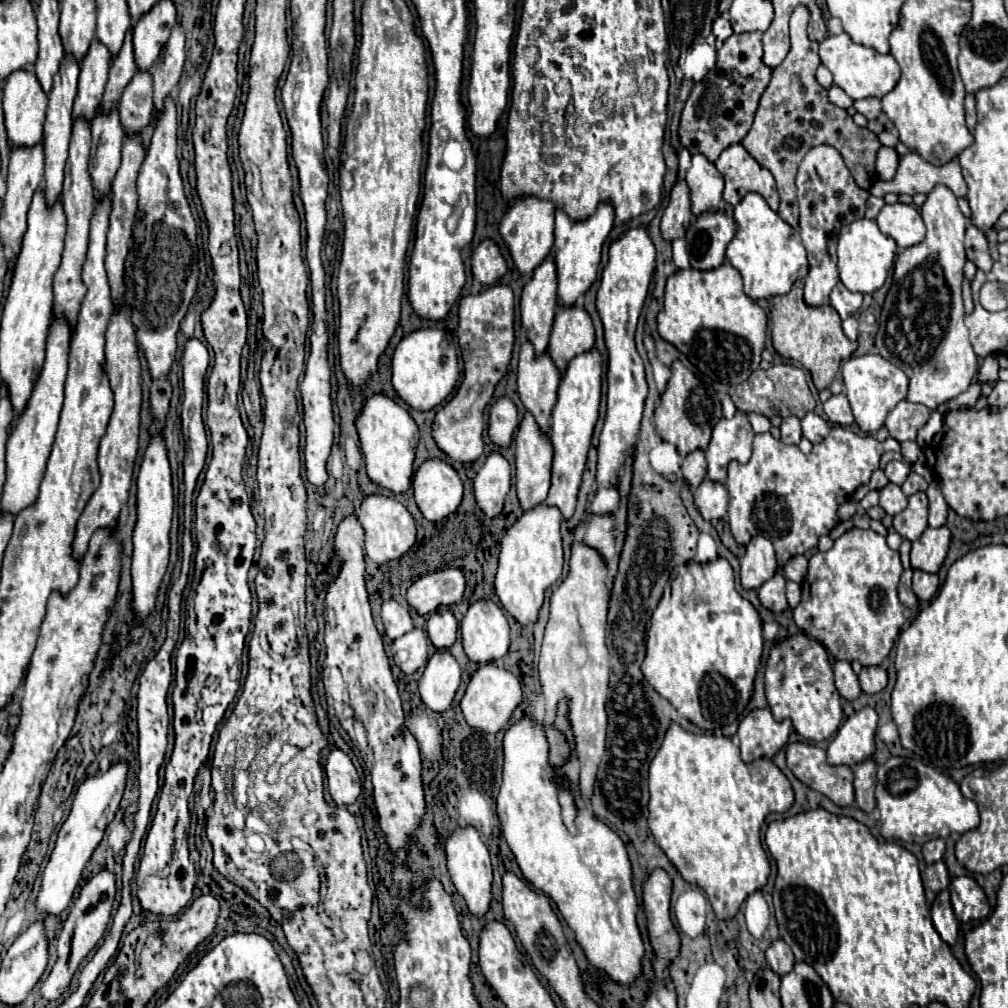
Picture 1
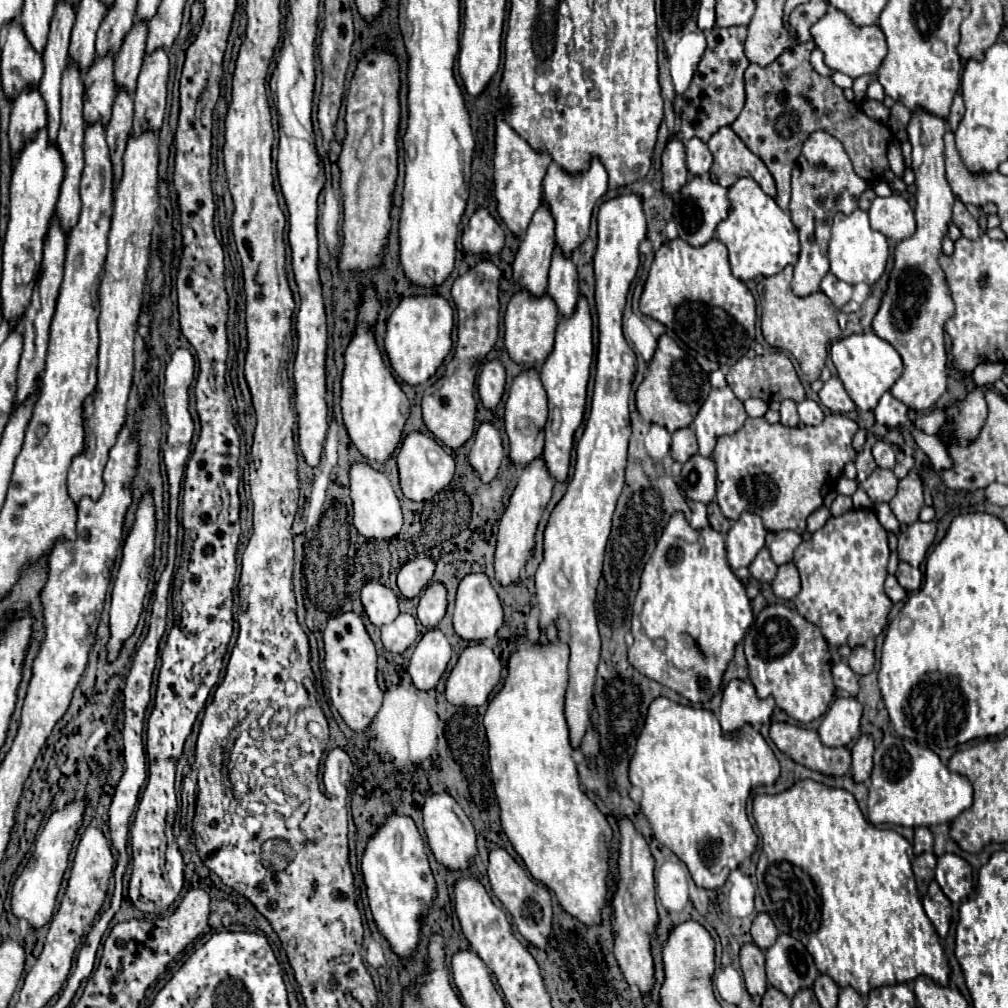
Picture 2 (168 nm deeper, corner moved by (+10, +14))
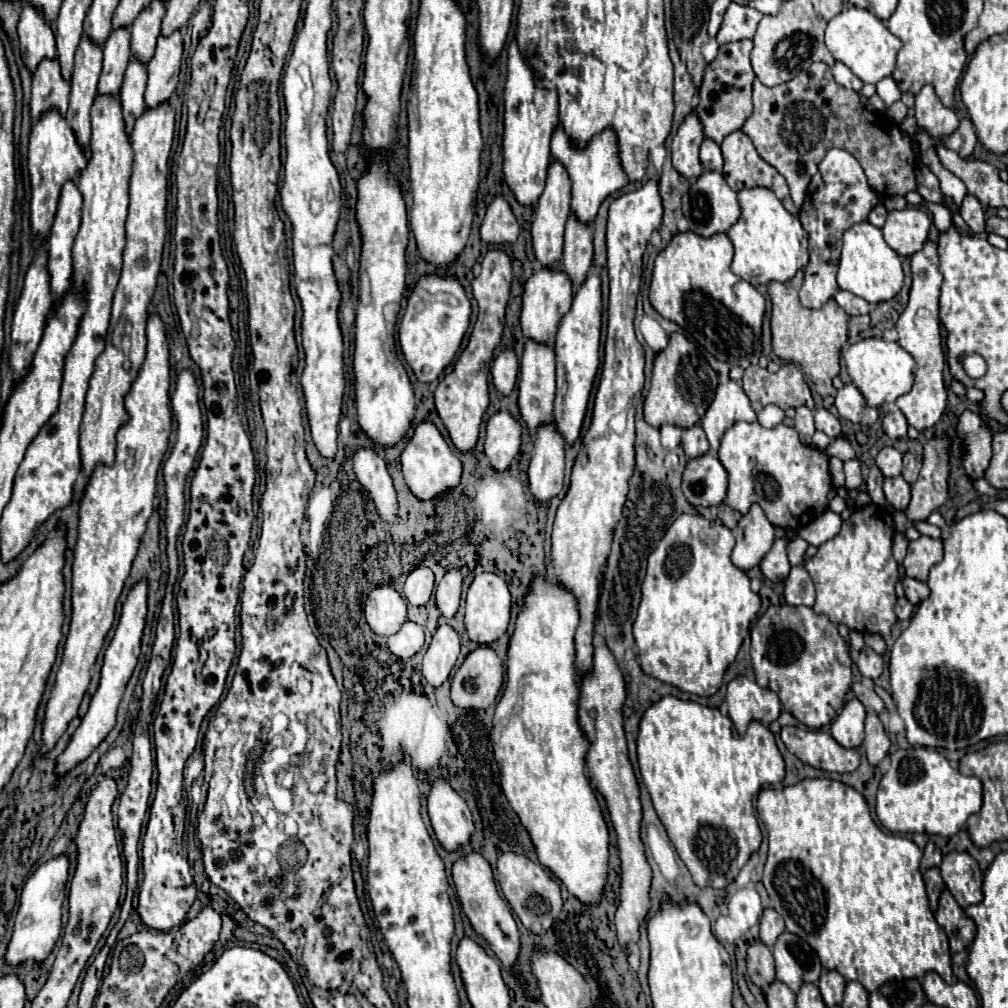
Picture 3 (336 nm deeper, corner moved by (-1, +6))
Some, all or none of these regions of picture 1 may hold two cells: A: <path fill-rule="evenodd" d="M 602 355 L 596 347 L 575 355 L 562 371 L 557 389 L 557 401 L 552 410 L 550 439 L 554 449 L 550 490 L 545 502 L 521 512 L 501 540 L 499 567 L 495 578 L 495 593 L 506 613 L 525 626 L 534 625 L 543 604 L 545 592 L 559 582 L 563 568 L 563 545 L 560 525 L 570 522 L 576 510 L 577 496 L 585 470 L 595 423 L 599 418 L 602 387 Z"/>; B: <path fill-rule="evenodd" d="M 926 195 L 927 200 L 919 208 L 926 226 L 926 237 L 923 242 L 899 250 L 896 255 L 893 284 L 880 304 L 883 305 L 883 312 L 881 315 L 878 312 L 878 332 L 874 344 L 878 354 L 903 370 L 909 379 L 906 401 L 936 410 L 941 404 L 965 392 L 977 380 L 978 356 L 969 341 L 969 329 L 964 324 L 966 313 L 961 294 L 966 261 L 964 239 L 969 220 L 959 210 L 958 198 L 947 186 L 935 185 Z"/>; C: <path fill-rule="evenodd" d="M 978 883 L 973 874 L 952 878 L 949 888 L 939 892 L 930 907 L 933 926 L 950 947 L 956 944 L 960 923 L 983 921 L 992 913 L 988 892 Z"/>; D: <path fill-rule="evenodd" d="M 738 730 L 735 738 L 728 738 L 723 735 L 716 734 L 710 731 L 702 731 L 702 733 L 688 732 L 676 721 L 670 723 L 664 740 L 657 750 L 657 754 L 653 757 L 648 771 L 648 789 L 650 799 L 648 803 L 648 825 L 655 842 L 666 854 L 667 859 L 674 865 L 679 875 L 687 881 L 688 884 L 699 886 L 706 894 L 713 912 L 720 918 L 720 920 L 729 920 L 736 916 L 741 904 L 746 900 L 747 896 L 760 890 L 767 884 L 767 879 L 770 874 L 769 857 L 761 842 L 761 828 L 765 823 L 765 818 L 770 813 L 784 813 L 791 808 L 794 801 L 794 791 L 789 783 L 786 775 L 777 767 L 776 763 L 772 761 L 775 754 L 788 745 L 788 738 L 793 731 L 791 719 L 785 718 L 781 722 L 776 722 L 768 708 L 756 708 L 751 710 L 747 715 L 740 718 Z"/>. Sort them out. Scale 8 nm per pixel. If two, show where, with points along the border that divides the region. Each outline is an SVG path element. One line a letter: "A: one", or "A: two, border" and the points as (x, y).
A: two, border (544, 503), (554, 505), (564, 521)
B: one
C: two, border (948, 889), (953, 913), (960, 922)
D: two, border (735, 738), (740, 750), (739, 755), (744, 761), (749, 762), (764, 756), (771, 759)

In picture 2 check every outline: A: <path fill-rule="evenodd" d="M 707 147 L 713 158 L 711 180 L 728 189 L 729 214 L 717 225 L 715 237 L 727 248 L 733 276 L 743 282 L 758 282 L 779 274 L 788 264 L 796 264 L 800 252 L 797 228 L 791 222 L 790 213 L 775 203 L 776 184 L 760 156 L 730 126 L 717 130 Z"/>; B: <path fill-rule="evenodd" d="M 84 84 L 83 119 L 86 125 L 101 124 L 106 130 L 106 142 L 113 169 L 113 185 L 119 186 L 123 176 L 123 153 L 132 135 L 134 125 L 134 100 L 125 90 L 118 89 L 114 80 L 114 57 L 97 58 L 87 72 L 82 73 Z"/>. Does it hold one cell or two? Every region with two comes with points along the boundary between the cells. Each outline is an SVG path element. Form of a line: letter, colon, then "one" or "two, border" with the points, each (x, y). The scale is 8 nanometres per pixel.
A: two, border (727, 188), (739, 177), (747, 176), (773, 199)
B: two, border (118, 89), (112, 103), (111, 115), (106, 127)

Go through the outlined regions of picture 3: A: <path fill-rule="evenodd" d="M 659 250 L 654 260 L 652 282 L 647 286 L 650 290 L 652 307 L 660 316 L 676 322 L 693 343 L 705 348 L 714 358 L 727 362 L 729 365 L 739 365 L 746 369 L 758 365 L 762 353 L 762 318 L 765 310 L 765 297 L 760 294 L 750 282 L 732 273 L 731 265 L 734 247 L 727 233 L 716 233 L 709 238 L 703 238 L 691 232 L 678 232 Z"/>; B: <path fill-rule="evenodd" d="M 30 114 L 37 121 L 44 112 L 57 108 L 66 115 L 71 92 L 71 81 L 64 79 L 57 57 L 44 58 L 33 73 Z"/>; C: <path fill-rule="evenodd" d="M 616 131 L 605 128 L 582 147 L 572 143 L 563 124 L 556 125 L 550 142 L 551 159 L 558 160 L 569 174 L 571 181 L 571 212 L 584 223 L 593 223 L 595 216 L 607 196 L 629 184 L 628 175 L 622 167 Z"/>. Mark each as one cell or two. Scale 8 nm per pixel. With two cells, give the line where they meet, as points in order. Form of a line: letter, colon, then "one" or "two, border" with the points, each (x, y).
A: one
B: one
C: one

